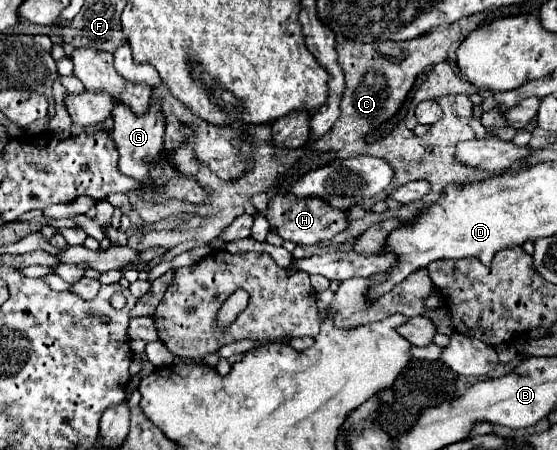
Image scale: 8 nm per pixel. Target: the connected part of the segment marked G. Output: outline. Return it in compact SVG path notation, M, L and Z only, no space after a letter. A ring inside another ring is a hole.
M154 99L142 115L136 115L126 103L114 101L112 117L114 117L112 137L114 137L114 141L118 145L118 153L120 153L120 161L118 161L120 171L124 175L134 177L138 183L148 183L148 179L150 179L148 173L154 167L154 161L160 157L160 149L164 143L164 113L160 109L160 101Z

